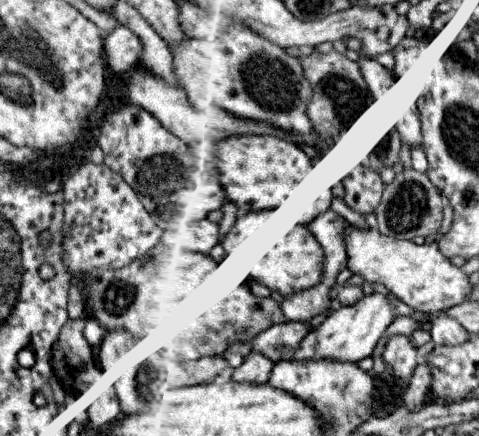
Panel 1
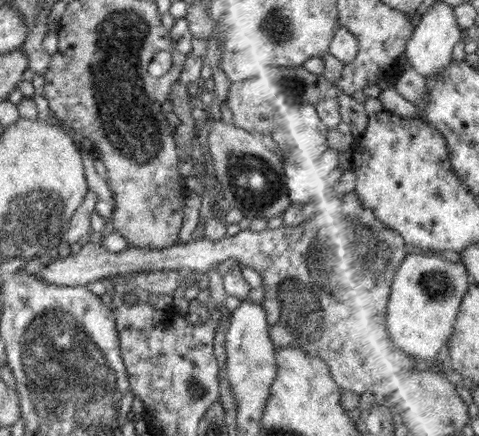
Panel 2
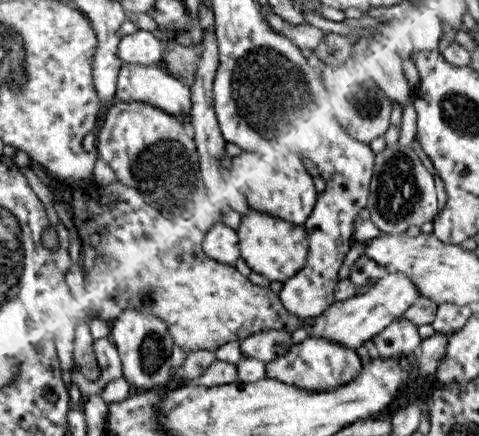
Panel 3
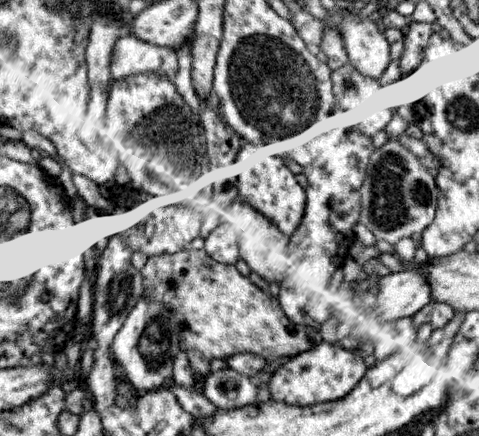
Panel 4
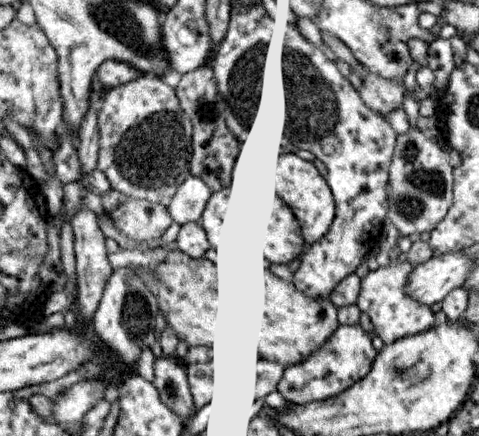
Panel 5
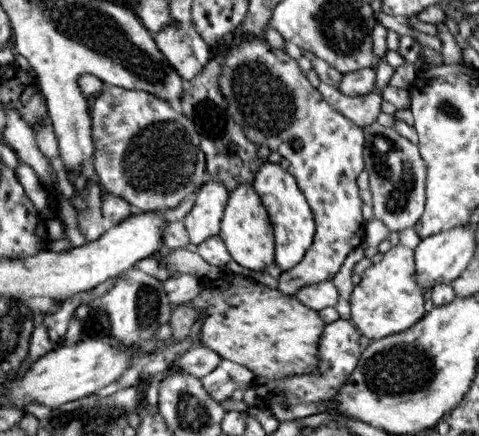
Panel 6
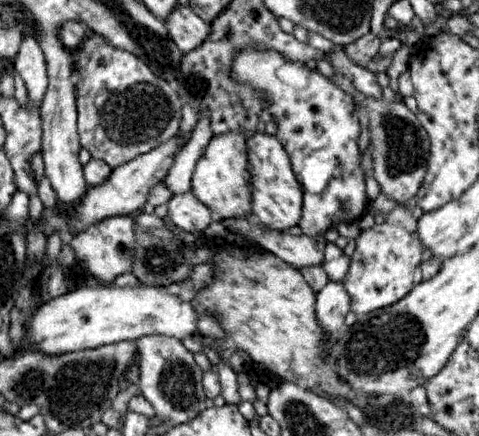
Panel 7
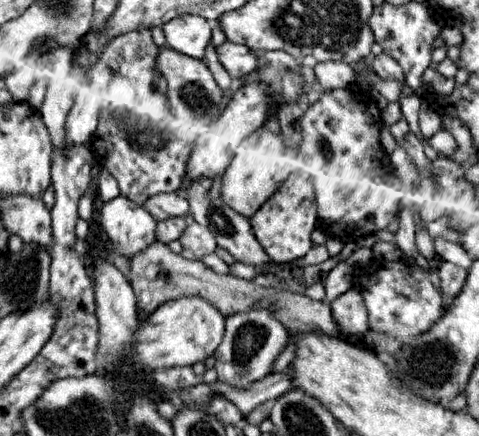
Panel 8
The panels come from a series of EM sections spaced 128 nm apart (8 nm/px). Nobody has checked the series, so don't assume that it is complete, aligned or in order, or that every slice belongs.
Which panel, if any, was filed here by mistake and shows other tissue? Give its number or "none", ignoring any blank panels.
2

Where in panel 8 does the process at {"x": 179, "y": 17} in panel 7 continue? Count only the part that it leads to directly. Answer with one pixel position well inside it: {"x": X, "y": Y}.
{"x": 236, "y": 59}

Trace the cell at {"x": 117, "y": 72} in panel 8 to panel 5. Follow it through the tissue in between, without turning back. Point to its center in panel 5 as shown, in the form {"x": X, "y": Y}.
{"x": 145, "y": 145}

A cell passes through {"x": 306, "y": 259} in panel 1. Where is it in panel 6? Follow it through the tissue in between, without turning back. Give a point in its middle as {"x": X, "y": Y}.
{"x": 246, "y": 228}

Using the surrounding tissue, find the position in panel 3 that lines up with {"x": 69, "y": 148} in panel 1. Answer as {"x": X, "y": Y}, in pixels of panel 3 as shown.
{"x": 68, "y": 149}

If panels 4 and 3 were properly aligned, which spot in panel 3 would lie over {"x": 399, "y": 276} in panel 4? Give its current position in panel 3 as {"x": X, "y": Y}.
{"x": 404, "y": 268}

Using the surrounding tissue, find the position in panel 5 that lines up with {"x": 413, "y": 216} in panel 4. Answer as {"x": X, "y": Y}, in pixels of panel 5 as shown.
{"x": 427, "y": 212}

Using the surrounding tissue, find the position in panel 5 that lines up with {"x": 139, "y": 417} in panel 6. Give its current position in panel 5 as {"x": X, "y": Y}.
{"x": 129, "y": 402}

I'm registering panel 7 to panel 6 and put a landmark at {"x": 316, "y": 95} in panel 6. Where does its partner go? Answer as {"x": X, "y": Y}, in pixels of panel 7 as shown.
{"x": 317, "y": 68}

